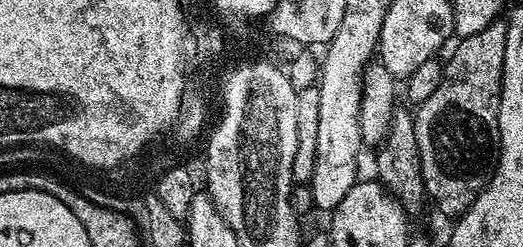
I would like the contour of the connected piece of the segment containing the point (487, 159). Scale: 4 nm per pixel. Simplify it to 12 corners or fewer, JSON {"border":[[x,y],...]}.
{"border":[[507,22],[458,39],[413,114],[451,220],[495,174]]}

